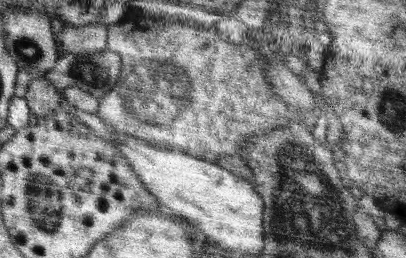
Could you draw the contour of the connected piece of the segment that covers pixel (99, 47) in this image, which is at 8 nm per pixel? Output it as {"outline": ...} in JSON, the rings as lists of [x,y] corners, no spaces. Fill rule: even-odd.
{"outline":[[[69,25],[65,26],[59,40],[64,46],[64,53],[95,54],[106,49],[107,36],[107,25]]]}

